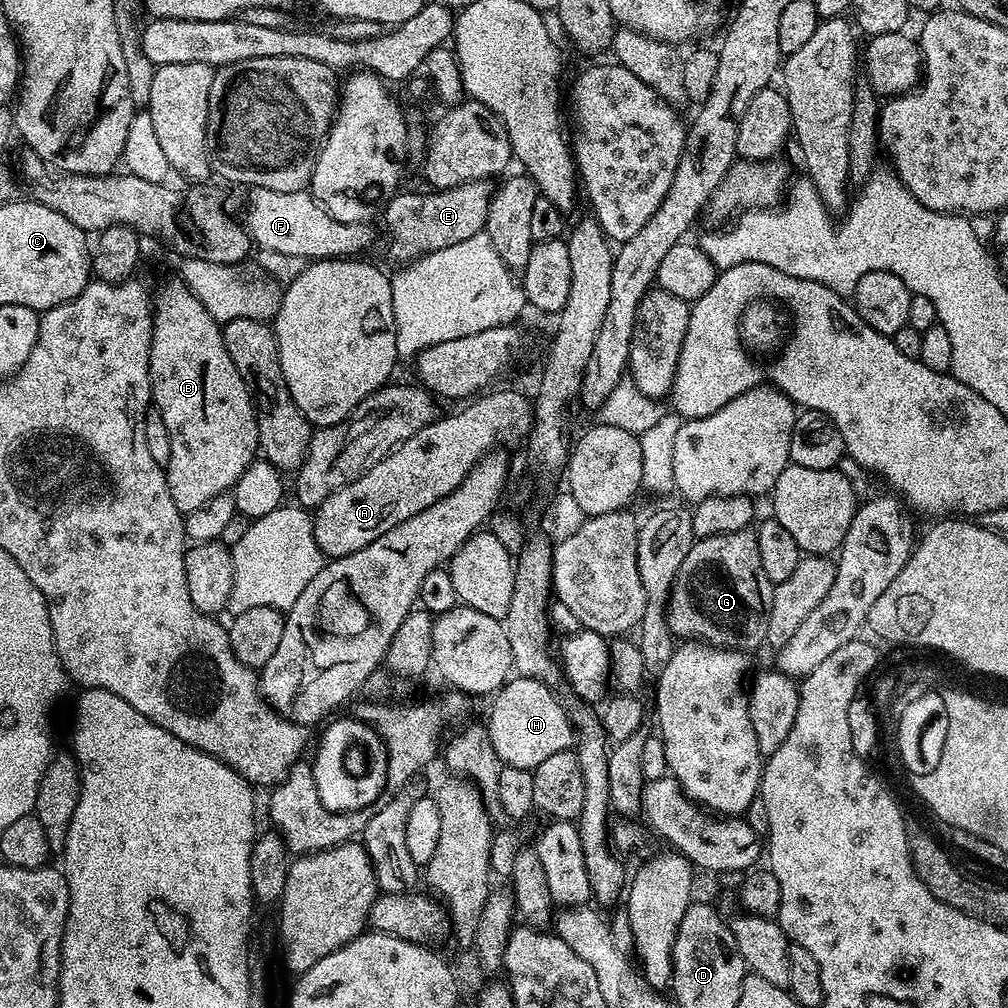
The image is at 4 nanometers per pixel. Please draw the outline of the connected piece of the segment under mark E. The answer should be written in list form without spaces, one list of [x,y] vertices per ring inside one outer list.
[[[475,180],[457,188],[432,190],[424,197],[404,191],[393,195],[383,209],[393,254],[404,260],[400,262],[411,262],[430,252],[446,250],[446,246],[466,242],[466,238],[474,238],[474,234],[485,231],[493,191],[492,180]]]

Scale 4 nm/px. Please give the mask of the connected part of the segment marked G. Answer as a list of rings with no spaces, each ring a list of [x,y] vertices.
[[[751,527],[738,530],[734,534],[720,534],[718,536],[706,536],[697,539],[692,545],[690,554],[686,554],[686,562],[678,570],[676,580],[672,584],[672,593],[668,595],[667,621],[668,628],[673,637],[679,638],[684,642],[700,641],[711,644],[713,648],[726,648],[733,652],[751,653],[751,648],[756,648],[759,644],[763,645],[768,639],[768,612],[772,608],[772,594],[774,585],[770,578],[766,578],[766,570],[762,570],[762,557],[758,555],[758,538]]]

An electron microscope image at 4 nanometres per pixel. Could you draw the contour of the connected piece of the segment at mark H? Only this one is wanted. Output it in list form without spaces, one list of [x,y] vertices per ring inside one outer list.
[[[517,675],[495,693],[492,713],[486,719],[490,742],[501,765],[534,769],[550,754],[567,752],[574,744],[574,725],[569,709],[560,705],[553,689],[529,676]]]

